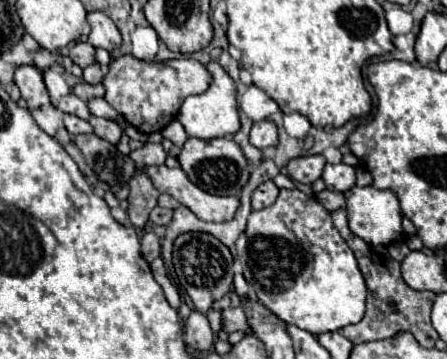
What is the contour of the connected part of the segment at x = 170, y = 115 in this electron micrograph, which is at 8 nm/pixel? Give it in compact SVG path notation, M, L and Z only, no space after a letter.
M124 55L110 63L108 73L104 77L104 87L104 99L116 111L120 111L130 125L150 135L154 131L160 131L176 117L182 101L188 95L204 93L210 87L210 73L200 61L190 57L170 59L164 63L144 63L132 55Z

